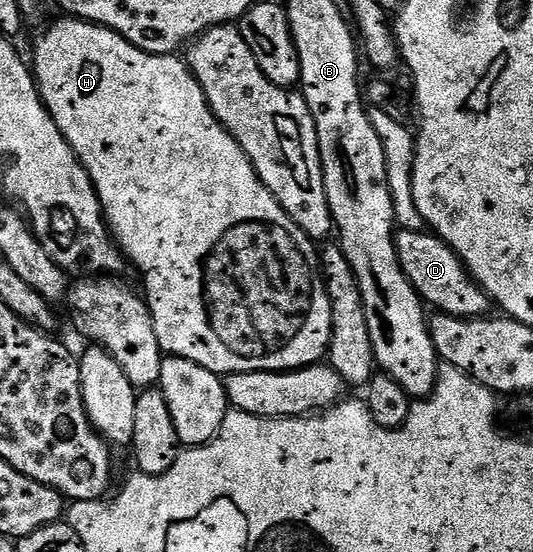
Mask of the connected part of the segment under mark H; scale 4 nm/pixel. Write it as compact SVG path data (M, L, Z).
M65 16L62 19L62 22L55 23L50 30L45 30L38 36L37 47L33 50L33 58L31 57L31 70L37 79L37 89L41 91L41 99L45 101L45 107L49 109L49 115L55 120L59 132L63 132L67 144L75 152L75 156L81 161L83 168L91 176L91 184L95 184L95 192L101 201L101 213L105 215L105 222L109 225L109 232L113 235L114 242L120 246L121 252L126 259L132 265L134 262L141 269L141 276L145 280L143 297L149 304L151 320L155 324L155 336L159 336L159 344L162 351L174 358L191 360L218 376L238 374L239 372L259 372L260 370L301 370L305 366L318 365L329 353L329 341L333 331L331 328L331 300L325 287L325 277L321 275L321 260L318 247L312 238L308 238L305 235L303 228L299 228L299 224L295 224L295 220L291 220L291 216L287 216L287 212L281 207L279 200L275 200L273 193L262 184L260 176L255 172L251 160L245 155L241 145L227 133L220 120L213 115L213 109L209 106L207 96L200 84L195 80L193 73L189 71L188 65L182 59L180 62L180 57L171 54L148 54L143 52L130 44L122 34L117 34L105 26L97 26L94 22L85 22L81 18L72 16Z

